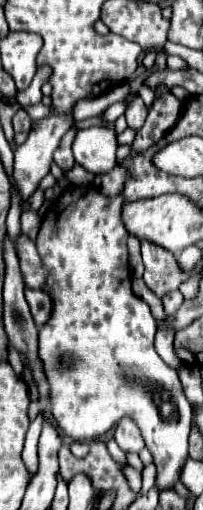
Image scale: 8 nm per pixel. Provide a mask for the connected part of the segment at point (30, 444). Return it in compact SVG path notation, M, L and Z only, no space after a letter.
M40 414L37 420L31 422L29 432L27 432L27 438L25 438L23 462L25 462L29 474L35 474L35 472L37 472L37 464L39 464L39 462L37 462L37 440L39 440L39 434L41 434L43 418L43 414Z

